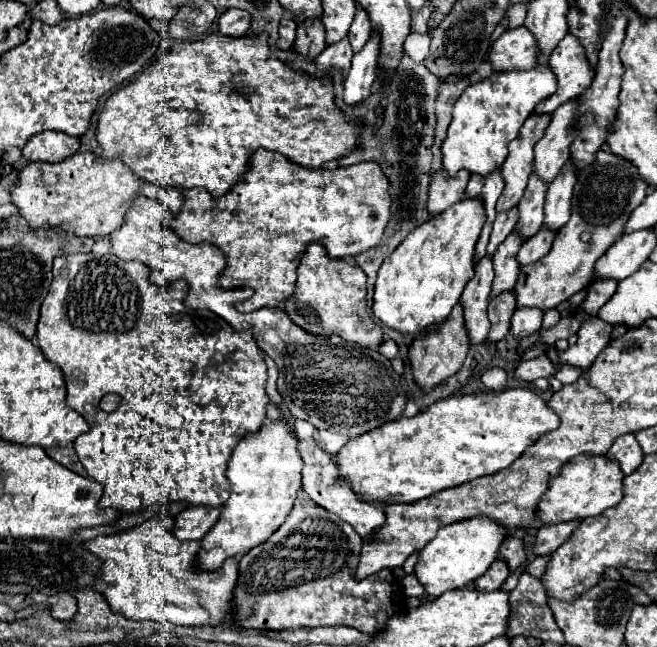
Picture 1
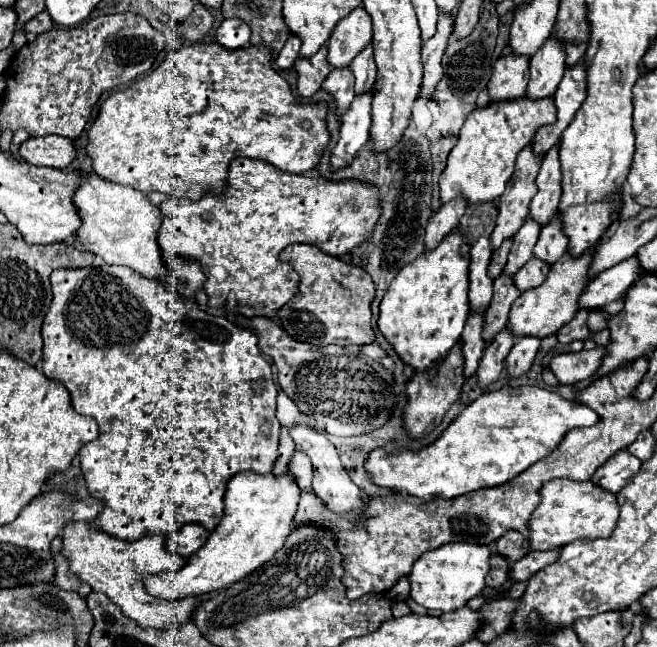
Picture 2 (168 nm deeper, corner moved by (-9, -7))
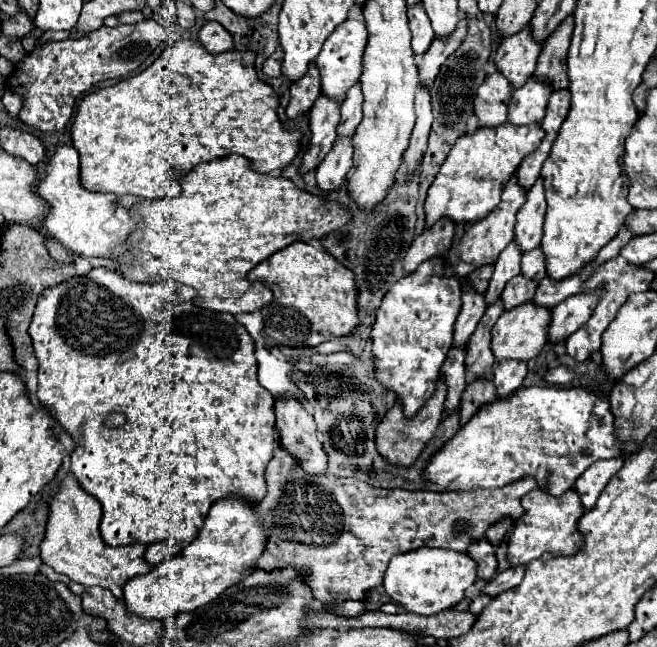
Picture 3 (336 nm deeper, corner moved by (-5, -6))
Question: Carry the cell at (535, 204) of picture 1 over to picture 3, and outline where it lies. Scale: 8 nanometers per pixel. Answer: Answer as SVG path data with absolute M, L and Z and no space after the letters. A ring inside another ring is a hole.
M509 244L503 254L499 256L499 260L495 262L495 272L489 278L489 288L485 292L485 304L491 306L497 302L497 298L501 296L505 284L519 274L519 262L521 262L521 252L517 250L517 246Z

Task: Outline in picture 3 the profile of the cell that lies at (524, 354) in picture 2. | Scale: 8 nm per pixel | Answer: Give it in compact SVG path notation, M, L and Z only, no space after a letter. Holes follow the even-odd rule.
M499 362L499 366L493 368L493 384L497 388L497 396L509 398L515 390L521 388L525 374L527 364L523 362Z

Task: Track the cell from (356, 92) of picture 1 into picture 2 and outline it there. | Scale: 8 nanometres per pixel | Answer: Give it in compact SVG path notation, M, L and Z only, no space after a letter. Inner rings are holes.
M365 91L365 93L357 95L353 99L349 111L343 113L343 119L341 119L341 139L335 145L333 153L331 153L331 169L345 167L351 161L351 157L369 139L371 101L373 101L373 91Z

